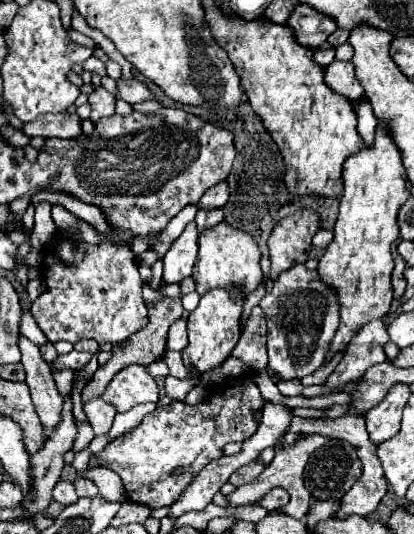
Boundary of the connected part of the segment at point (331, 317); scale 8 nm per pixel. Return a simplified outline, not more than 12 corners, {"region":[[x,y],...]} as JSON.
{"region":[[305,265],[263,297],[267,367],[287,381],[325,363],[335,293]]}

